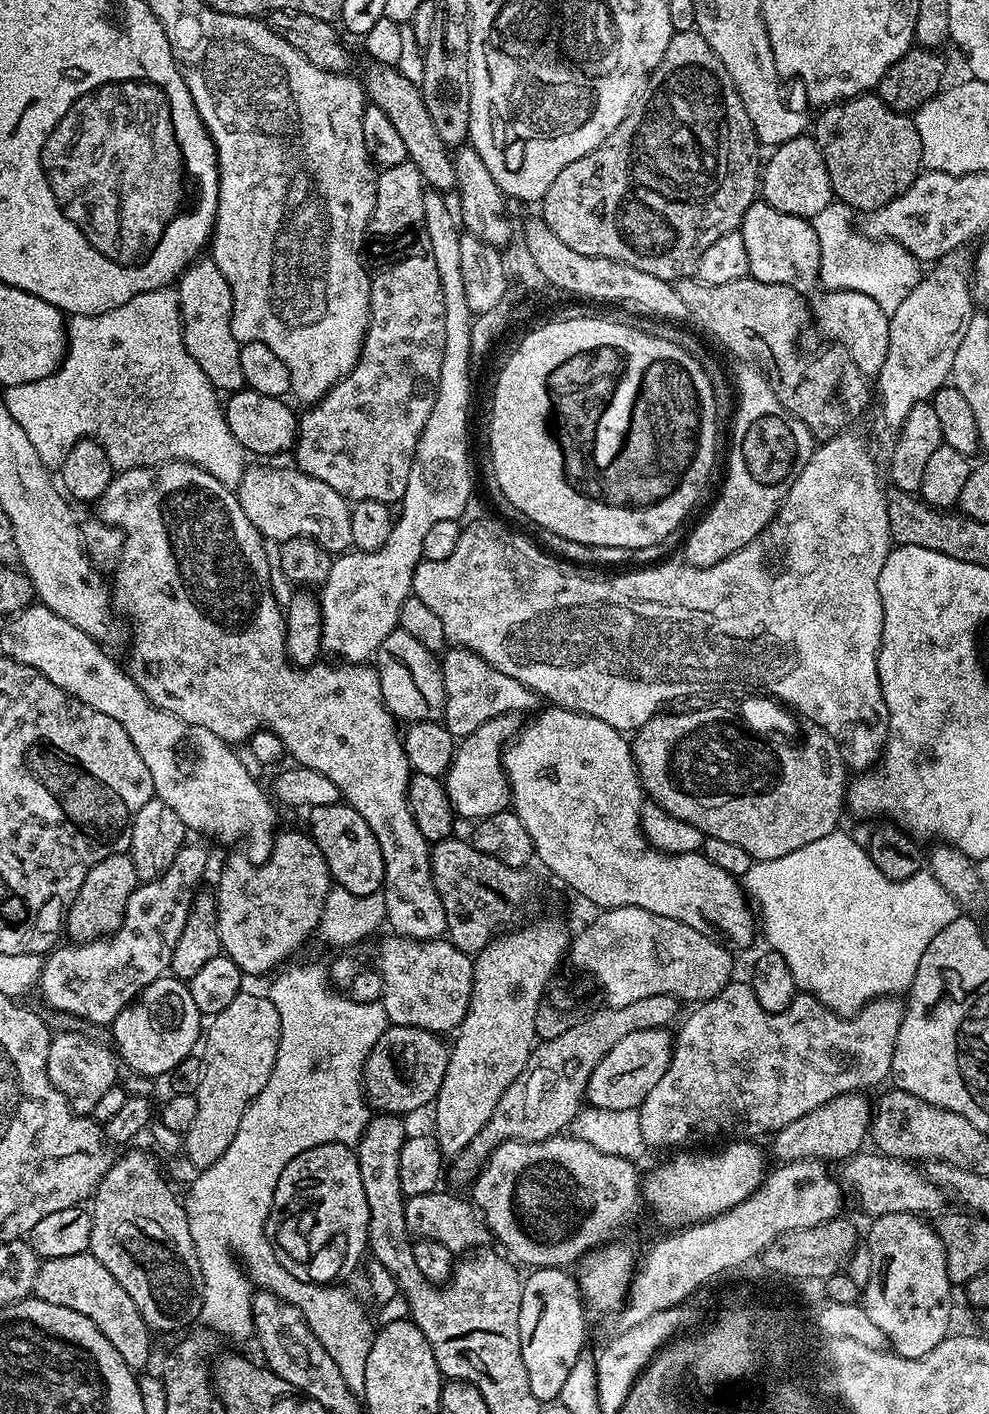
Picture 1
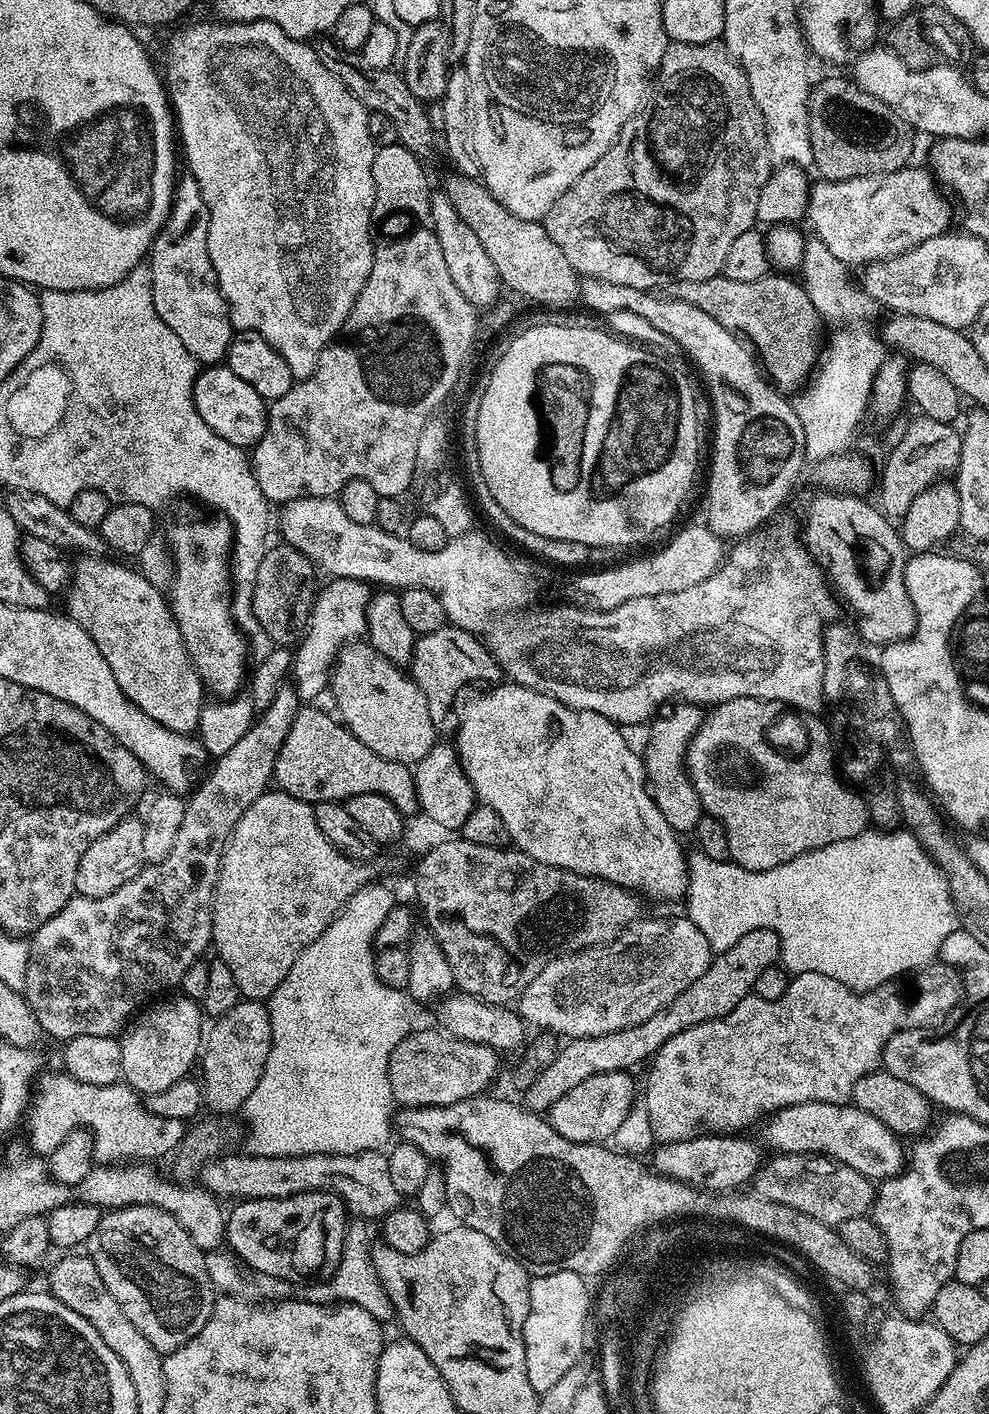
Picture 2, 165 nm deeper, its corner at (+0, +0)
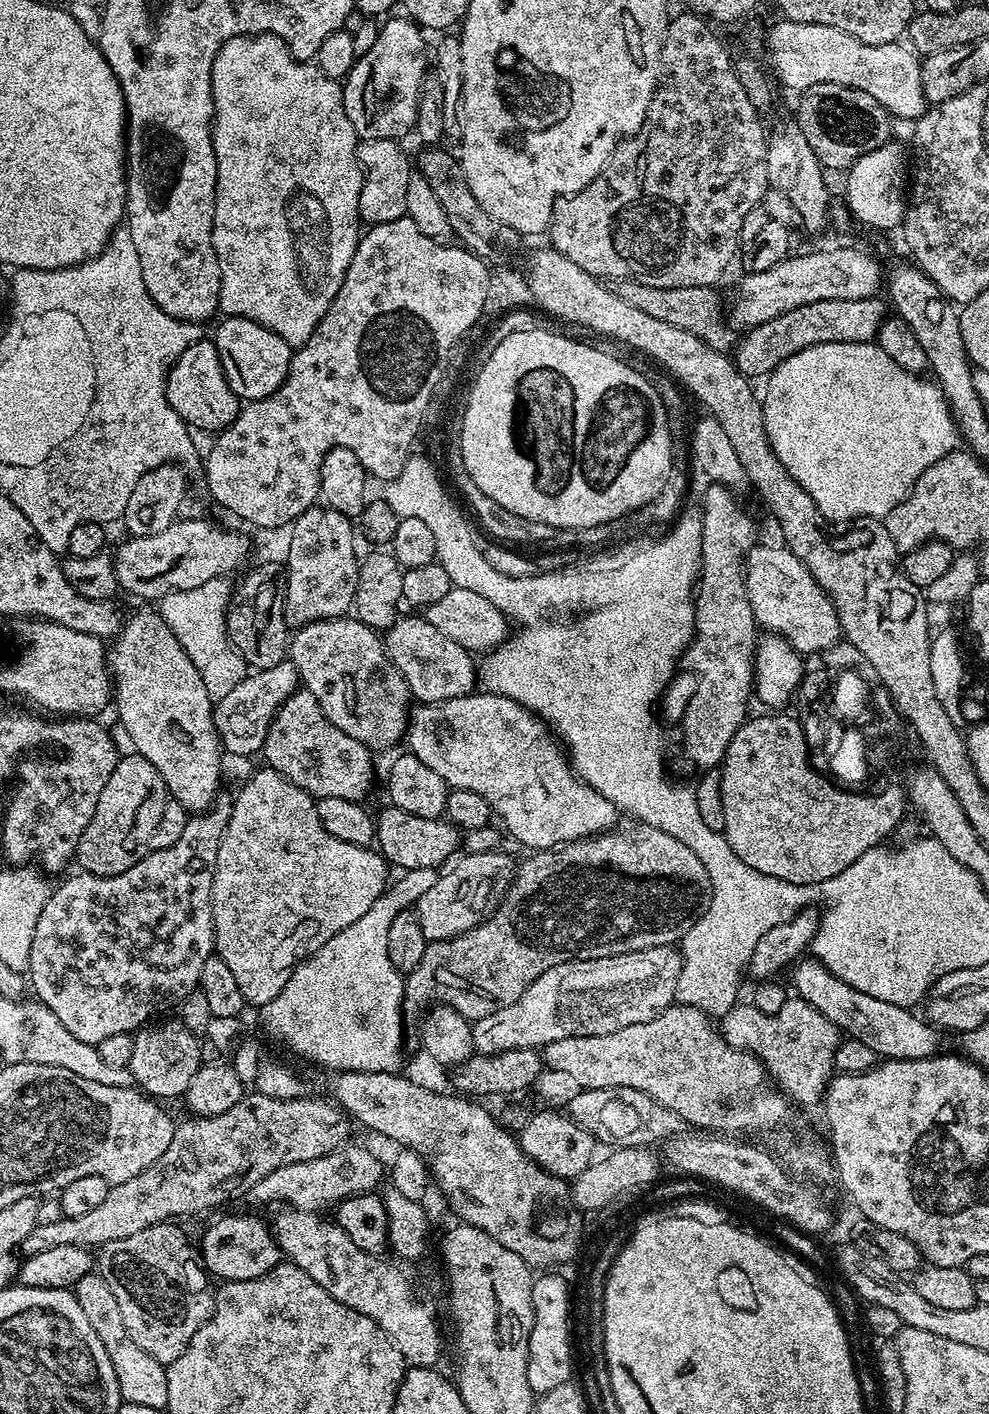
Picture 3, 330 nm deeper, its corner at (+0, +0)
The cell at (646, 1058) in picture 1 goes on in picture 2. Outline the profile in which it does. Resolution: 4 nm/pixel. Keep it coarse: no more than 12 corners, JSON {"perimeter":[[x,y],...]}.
{"perimeter":[[631,1075],[578,1082],[548,1109],[570,1142],[611,1141],[634,1105]]}

